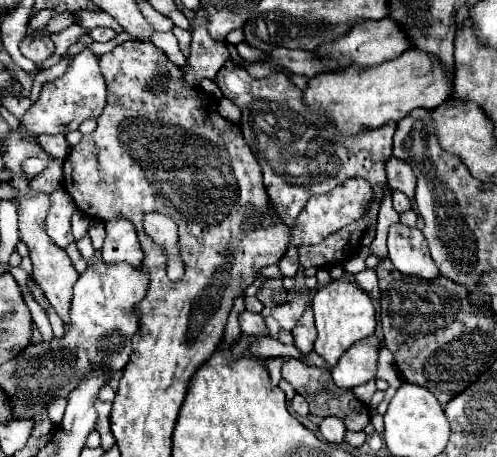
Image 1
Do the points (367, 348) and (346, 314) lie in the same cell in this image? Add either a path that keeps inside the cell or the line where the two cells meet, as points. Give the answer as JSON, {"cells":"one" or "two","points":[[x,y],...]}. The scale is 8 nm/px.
{"cells":"two","points":[[330,368],[334,368],[339,363],[339,360],[353,344],[367,336],[373,335]]}

